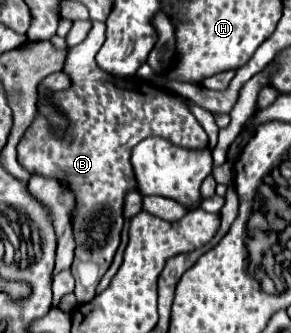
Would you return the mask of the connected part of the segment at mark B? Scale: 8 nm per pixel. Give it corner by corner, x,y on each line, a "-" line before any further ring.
92,21
92,29
88,31
86,39
68,49
66,59
64,59
64,73
70,75
72,85
64,91
54,91
54,93
44,93
42,99
46,99
46,103
50,107
56,107
56,111
60,111
60,115
68,121
68,127
64,135
52,133
52,123
48,121
48,117
42,113
36,113
32,125
28,127
28,131
24,133
24,137
18,143
18,161
20,165
28,171
28,173
36,173
42,177
54,177
58,179
58,183
74,193
76,199
76,207
74,207
74,217
72,217
72,229
74,229
74,239
76,239
76,251
74,251
74,261
72,261
72,275
76,279
76,299
78,305
86,303
94,297
94,289
100,283
102,275
108,271
112,257
120,245
120,231
124,227
124,197
130,191
136,191
136,177
134,177
134,169
130,163
130,155
132,149
144,141
146,137
162,137
166,141
170,141
176,147
182,149
206,149
208,147
208,135
202,129
202,125
196,121
196,117
192,115
188,103
184,103
184,99
176,93
170,93
154,83
148,83
144,79
140,79
138,75
132,77
112,77
108,73
104,73
96,61
94,55
98,53
98,49
104,43
104,31
106,25
102,21

